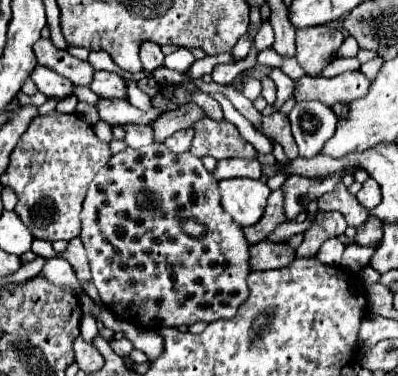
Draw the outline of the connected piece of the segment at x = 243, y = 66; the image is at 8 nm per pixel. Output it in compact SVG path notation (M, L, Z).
M251 45L251 49L247 57L243 61L235 64L219 64L212 71L212 80L221 85L229 85L240 74L247 69L252 68L257 60L258 51Z

